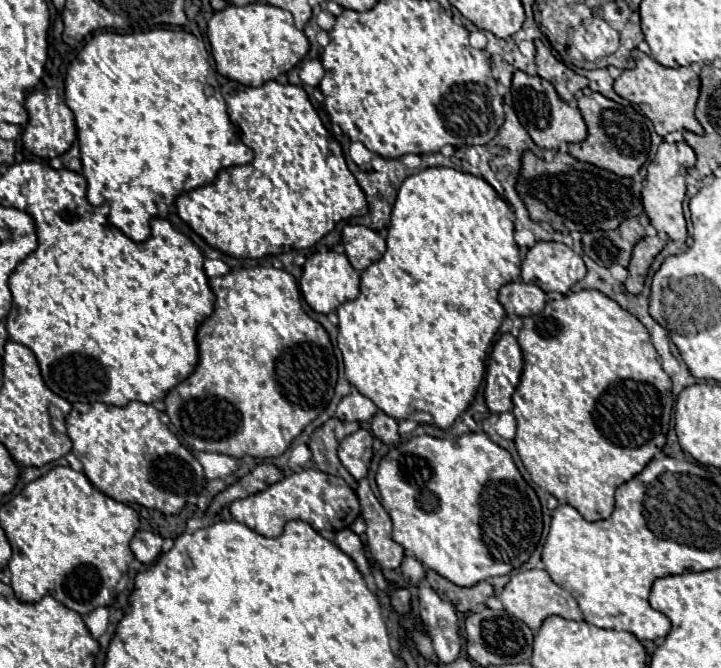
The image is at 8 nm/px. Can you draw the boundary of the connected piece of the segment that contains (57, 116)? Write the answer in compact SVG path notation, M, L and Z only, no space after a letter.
M55 88L36 89L28 95L24 107L30 117L30 121L22 133L24 147L32 155L46 159L46 161L66 153L76 139L76 123L74 123L74 113L68 109L66 101L60 97L59 92Z

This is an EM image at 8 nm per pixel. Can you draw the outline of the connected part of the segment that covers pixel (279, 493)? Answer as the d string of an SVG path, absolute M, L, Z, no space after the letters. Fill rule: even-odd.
M302 469L298 473L284 477L282 481L270 485L268 489L260 493L232 501L230 515L264 537L276 537L282 533L284 525L292 519L306 521L318 531L320 529L326 529L326 531L346 529L360 515L360 505L358 505L356 491L348 487L344 479L322 473L320 469Z

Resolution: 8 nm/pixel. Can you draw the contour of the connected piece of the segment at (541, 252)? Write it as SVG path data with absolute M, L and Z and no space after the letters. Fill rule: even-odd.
M536 241L522 261L522 281L536 283L542 291L568 293L586 275L586 265L568 245Z

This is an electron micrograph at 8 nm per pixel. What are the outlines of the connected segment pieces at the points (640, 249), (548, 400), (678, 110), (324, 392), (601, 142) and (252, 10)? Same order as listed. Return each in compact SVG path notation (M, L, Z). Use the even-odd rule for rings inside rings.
M646 235L634 245L632 259L630 259L630 265L628 265L628 279L624 283L628 293L640 293L642 291L648 267L652 263L652 259L662 251L664 243L666 241L662 237L658 237L658 235L654 235L654 237Z
M582 289L576 293L568 293L562 299L548 301L544 311L538 315L524 317L520 333L518 333L518 345L522 349L524 369L520 375L520 383L512 395L512 403L514 403L512 413L514 413L516 423L518 423L518 433L516 433L514 443L516 443L516 451L526 467L526 471L530 473L530 477L536 485L546 489L560 503L572 505L586 521L598 521L598 519L610 517L614 511L616 487L620 487L622 483L636 477L646 467L646 463L664 447L666 431L668 431L668 423L670 423L670 415L672 415L672 405L674 405L672 381L662 369L662 359L656 353L646 327L632 313L624 311L616 301L612 301L604 293L594 291L594 289Z
M638 49L632 51L632 57L636 61L636 67L622 71L622 75L614 81L614 91L620 97L628 99L632 105L638 105L640 111L652 121L656 133L662 137L680 129L688 129L696 135L704 135L702 125L694 117L694 107L700 89L698 75L690 67L674 67L674 69L664 67Z
M252 267L230 271L228 275L208 279L216 295L214 311L198 331L196 369L164 397L166 415L180 439L192 451L212 451L230 457L278 457L296 435L312 423L330 403L336 385L336 357L326 329L310 319L300 305L300 291L294 277L284 269Z
M600 93L582 95L578 99L578 109L586 121L588 137L580 143L570 143L568 153L574 159L608 169L620 177L634 177L646 163L650 149L650 131L644 117L634 107L624 107Z
M252 3L244 7L226 5L214 11L208 21L208 41L216 71L242 85L262 85L276 79L280 73L288 73L308 53L308 39L294 27L290 11L268 3Z

